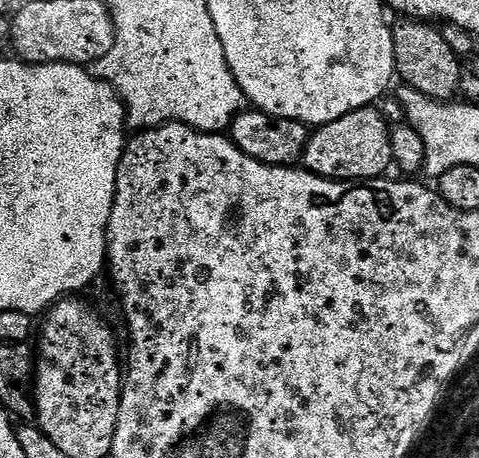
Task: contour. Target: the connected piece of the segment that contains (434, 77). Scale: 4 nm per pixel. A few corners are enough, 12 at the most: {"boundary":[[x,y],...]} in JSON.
{"boundary":[[430,22],[392,29],[400,82],[440,103],[461,91],[462,60]]}

